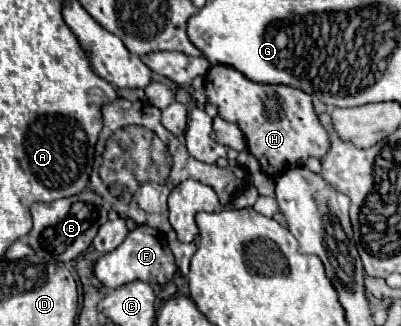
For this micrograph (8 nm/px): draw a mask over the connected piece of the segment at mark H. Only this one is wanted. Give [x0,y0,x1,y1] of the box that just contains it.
[205,65,329,177]

